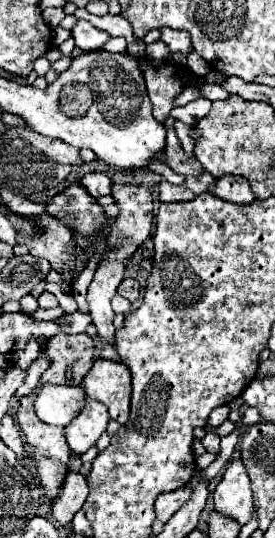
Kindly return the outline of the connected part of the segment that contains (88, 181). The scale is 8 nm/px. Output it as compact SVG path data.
M89 172L79 182L81 182L81 186L85 186L85 190L93 198L107 196L111 192L111 178L107 178L107 174L103 174L103 172Z

